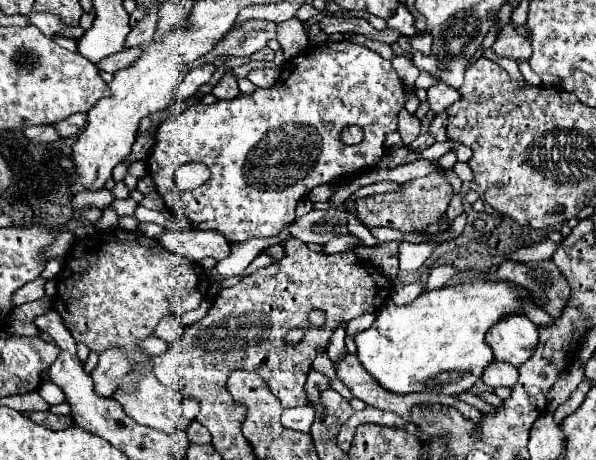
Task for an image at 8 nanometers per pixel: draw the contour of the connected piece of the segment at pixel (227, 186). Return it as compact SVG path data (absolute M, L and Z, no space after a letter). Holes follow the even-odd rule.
M349 40L331 42L331 46L329 44L319 44L319 46L315 46L315 50L307 50L305 54L299 54L297 58L291 58L289 62L285 62L283 74L279 76L279 80L277 80L277 84L273 88L257 88L255 92L251 92L251 94L239 94L233 100L217 100L211 106L207 106L203 102L197 102L197 104L189 106L185 112L181 112L179 116L167 118L157 128L157 136L155 136L157 142L155 142L153 152L149 156L149 174L153 176L157 192L163 196L167 208L173 210L175 214L181 214L187 220L191 220L191 224L193 224L195 230L219 230L221 234L225 234L227 242L241 242L241 240L259 238L259 236L275 236L275 234L279 234L283 230L285 224L289 224L295 218L295 206L297 206L297 202L303 200L315 186L325 184L325 182L337 182L343 174L359 172L359 170L370 169L376 166L381 156L385 155L383 144L387 134L397 130L397 114L399 114L399 110L403 106L405 106L405 90L403 90L401 80L399 80L399 76L397 76L397 72L391 66L389 60L383 60L379 54L371 52L369 48L365 48L361 44L355 44L355 42L349 42ZM347 126L359 126L363 130L363 134L365 134L363 142L353 144L353 146L343 144L341 132ZM187 162L203 162L209 168L211 178L203 186L199 186L195 190L183 192L183 190L179 190L175 186L175 172L177 172L179 166L183 166Z

